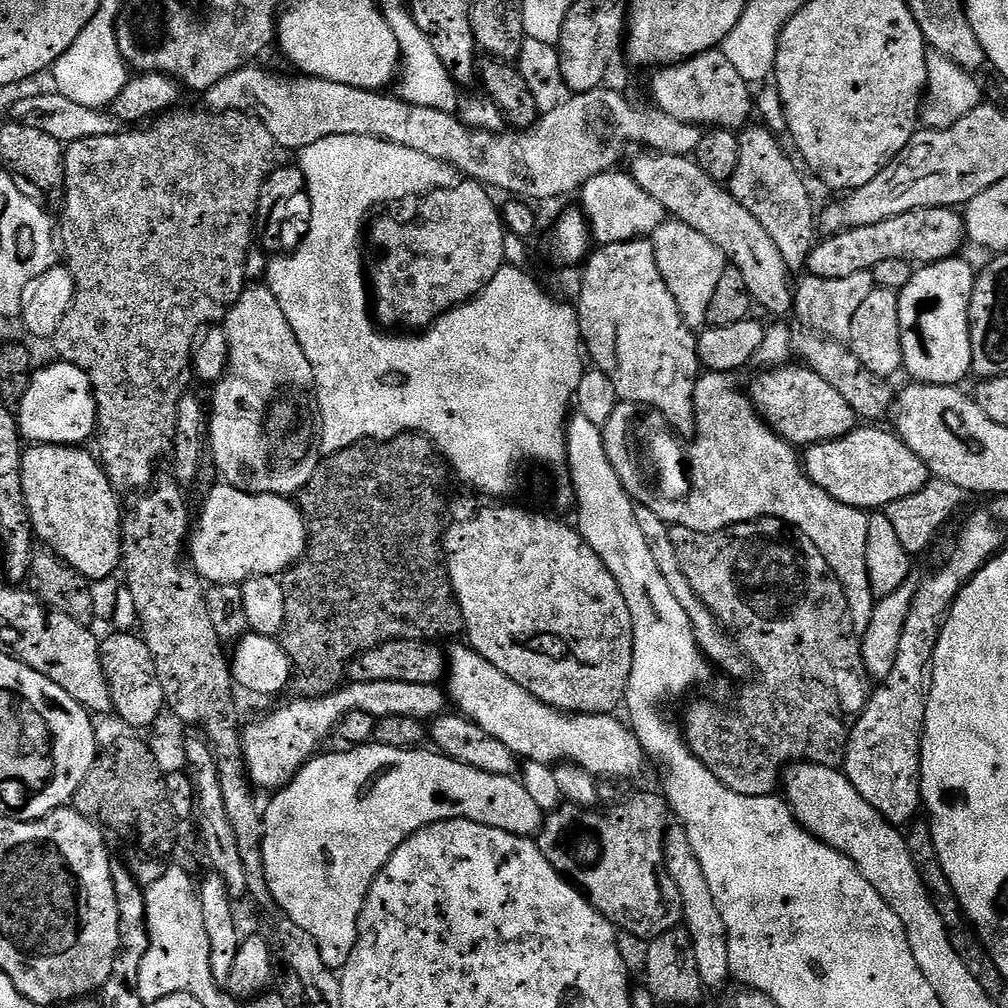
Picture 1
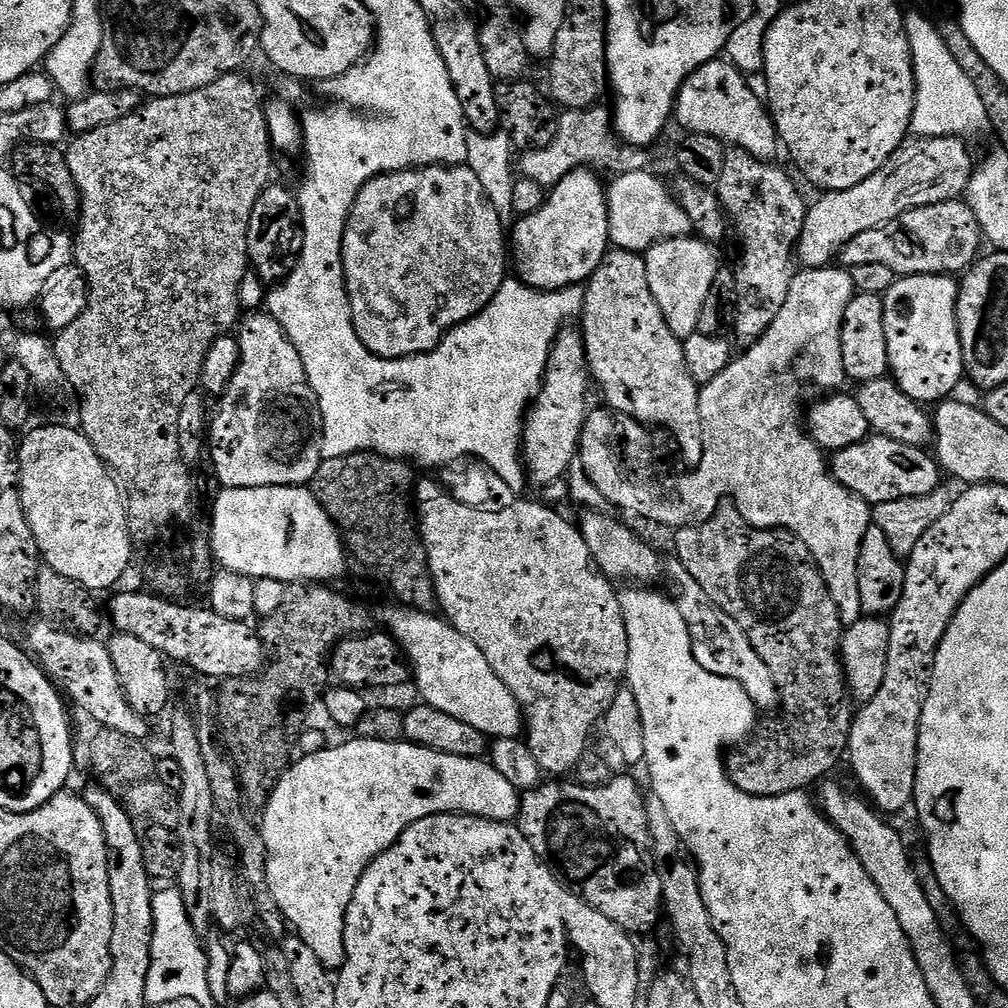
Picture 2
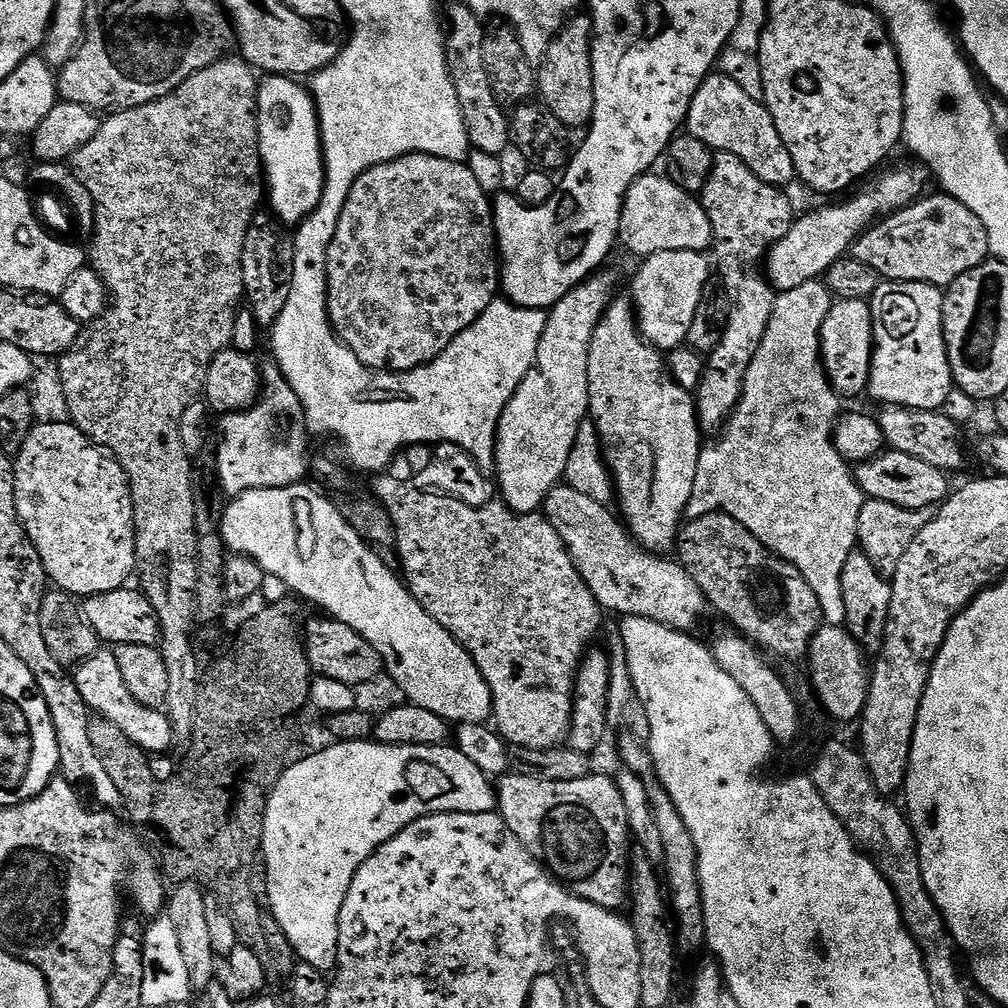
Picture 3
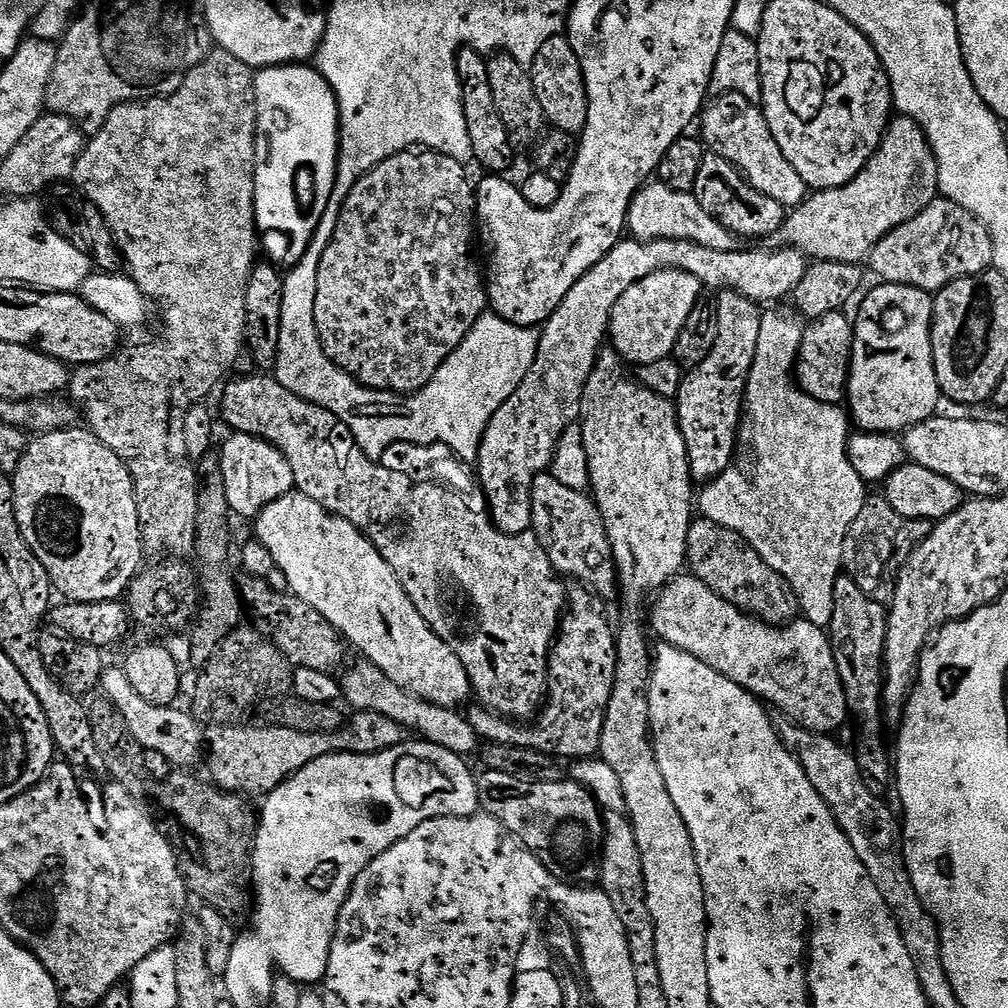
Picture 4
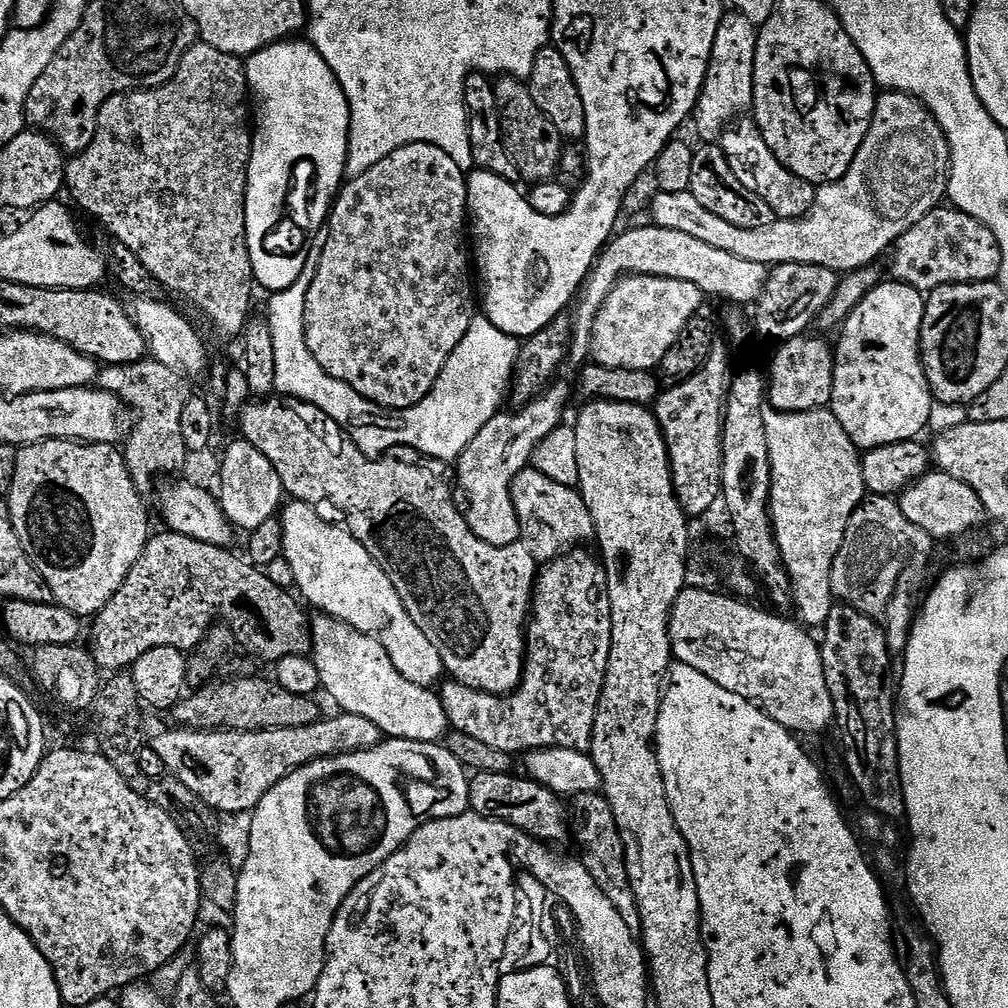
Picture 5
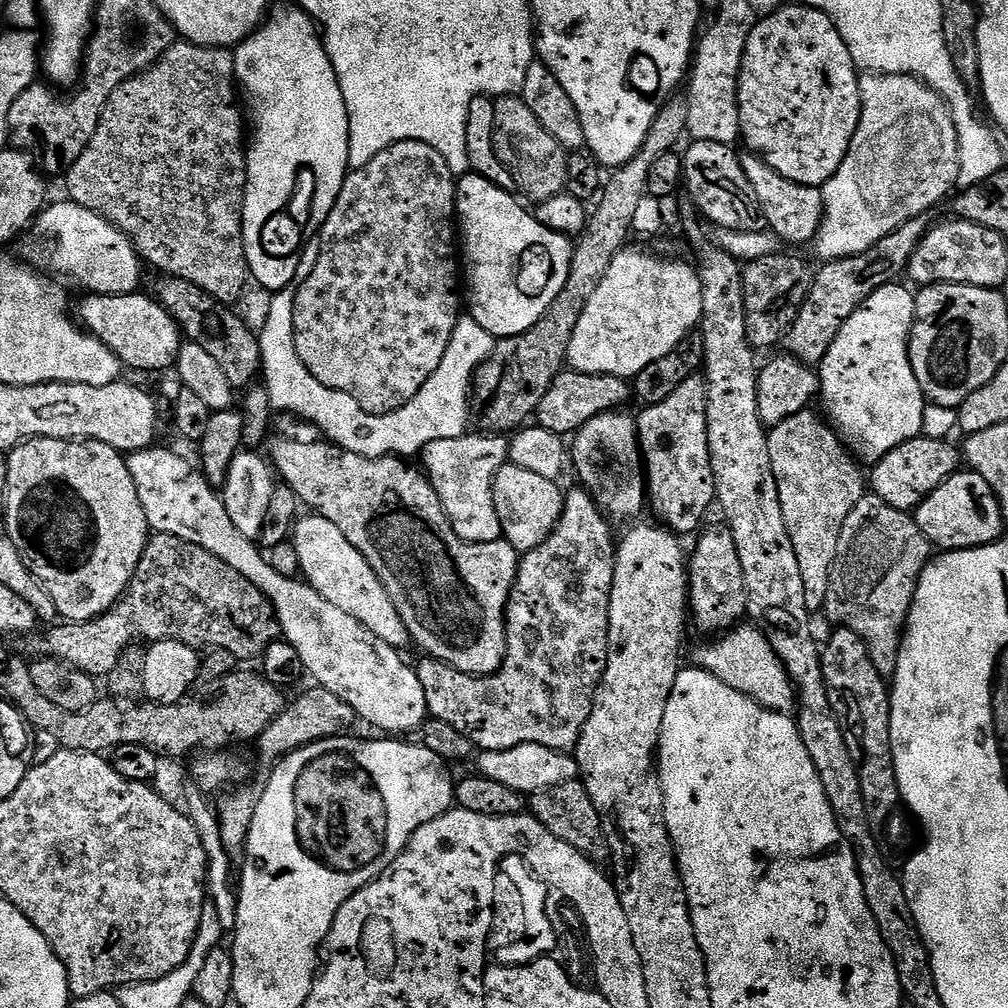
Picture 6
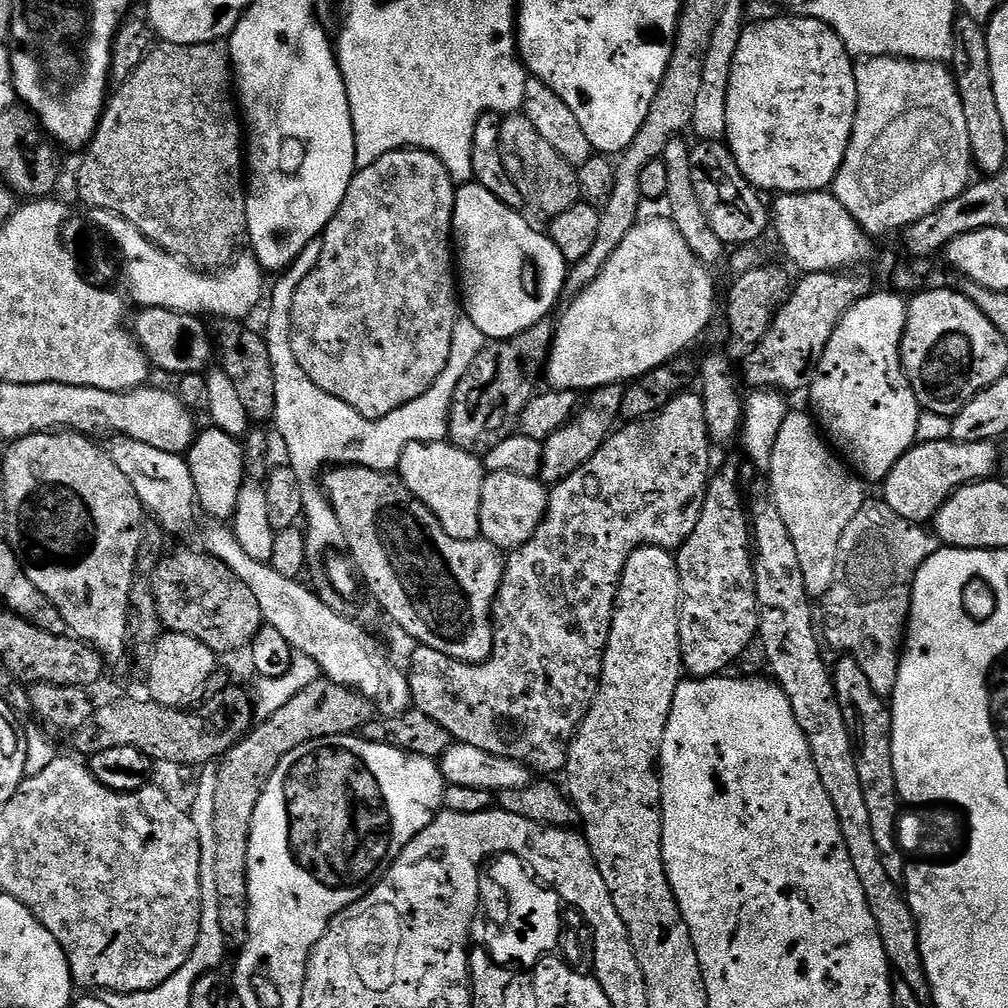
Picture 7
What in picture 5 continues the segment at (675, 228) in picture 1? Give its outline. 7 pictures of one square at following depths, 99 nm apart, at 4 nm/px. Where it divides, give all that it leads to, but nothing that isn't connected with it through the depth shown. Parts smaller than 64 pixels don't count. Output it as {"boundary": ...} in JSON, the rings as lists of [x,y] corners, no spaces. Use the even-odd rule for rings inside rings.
{"boundary":[[[622,276],[594,318],[591,359],[607,368],[659,369],[666,350],[678,342],[678,334],[700,307],[702,293],[694,282],[665,276]]]}

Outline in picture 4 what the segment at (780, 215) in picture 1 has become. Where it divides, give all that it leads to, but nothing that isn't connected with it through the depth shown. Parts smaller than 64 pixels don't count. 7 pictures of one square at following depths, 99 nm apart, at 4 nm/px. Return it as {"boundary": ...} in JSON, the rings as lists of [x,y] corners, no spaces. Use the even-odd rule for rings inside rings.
{"boundary":[[[705,155],[702,170],[698,170],[694,195],[702,210],[706,210],[706,214],[718,218],[722,226],[726,226],[734,235],[741,238],[747,236],[770,238],[784,225],[786,209],[774,198],[766,198],[766,194],[754,190],[754,186],[748,184],[744,175],[721,156]],[[724,294],[718,300],[718,339],[714,342],[714,350],[710,350],[710,358],[685,375],[682,386],[674,398],[676,413],[680,422],[682,436],[686,438],[688,461],[692,471],[692,479],[703,486],[714,478],[718,478],[728,468],[733,467],[732,455],[736,452],[736,435],[742,432],[742,417],[746,412],[748,379],[754,366],[754,350],[758,350],[758,334],[762,330],[764,312],[761,305],[750,298],[739,294]]]}

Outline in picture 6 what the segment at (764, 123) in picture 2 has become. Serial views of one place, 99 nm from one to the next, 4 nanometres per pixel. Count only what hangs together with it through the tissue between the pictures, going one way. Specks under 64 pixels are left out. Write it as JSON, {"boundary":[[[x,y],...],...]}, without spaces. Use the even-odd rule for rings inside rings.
{"boundary":[[[745,151],[740,156],[740,165],[750,186],[754,186],[754,194],[758,194],[765,225],[773,232],[777,241],[811,245],[820,232],[820,223],[824,221],[823,191],[820,188],[790,182],[790,178],[782,178],[782,174],[770,170],[770,166],[766,166],[766,162],[762,162],[762,158],[753,152]]]}

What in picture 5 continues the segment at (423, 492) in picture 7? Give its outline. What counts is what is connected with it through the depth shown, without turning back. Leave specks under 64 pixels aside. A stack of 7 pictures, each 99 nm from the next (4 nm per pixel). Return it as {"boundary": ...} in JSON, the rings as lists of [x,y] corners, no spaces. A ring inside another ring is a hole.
{"boundary":[[[549,383],[543,392],[529,400],[527,404],[519,405],[518,410],[512,410],[516,412],[507,412],[507,410],[497,412],[494,418],[490,418],[490,422],[486,422],[486,426],[482,426],[482,430],[478,430],[478,438],[474,438],[474,442],[470,442],[459,460],[455,461],[456,480],[464,491],[463,503],[466,505],[466,517],[470,530],[478,534],[478,538],[482,538],[484,542],[490,542],[490,546],[510,546],[521,543],[520,523],[512,501],[512,483],[523,468],[531,465],[536,443],[546,438],[550,430],[561,427],[563,420],[560,419],[568,408],[568,388],[564,384],[556,383]]]}

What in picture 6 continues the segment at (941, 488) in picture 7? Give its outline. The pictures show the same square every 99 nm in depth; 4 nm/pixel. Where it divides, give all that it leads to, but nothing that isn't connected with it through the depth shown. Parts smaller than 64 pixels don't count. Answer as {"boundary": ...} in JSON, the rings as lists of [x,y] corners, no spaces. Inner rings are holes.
{"boundary":[[[918,435],[910,442],[902,442],[902,446],[894,446],[890,454],[883,456],[877,464],[870,468],[871,495],[882,498],[894,510],[902,510],[909,514],[915,513],[922,501],[929,496],[938,486],[946,482],[957,472],[962,464],[962,452],[944,438]]]}

